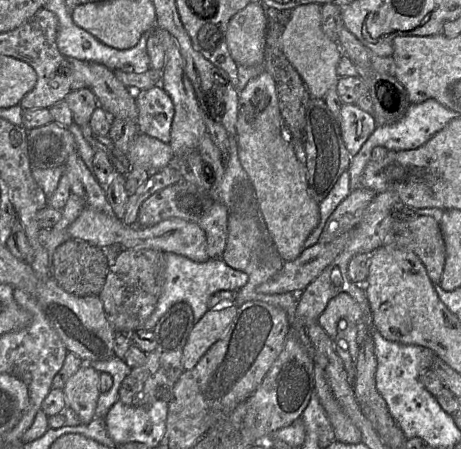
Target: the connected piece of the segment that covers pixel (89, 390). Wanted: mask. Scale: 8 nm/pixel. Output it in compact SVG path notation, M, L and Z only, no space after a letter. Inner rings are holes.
M90 364L84 365L68 379L63 389L67 406L79 417L81 424L95 418L99 391L100 373Z

